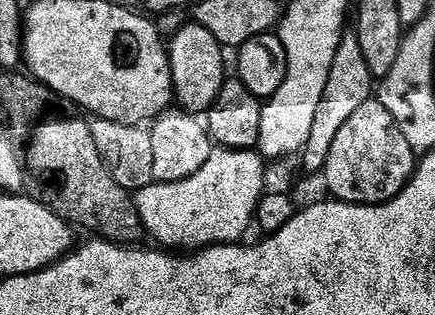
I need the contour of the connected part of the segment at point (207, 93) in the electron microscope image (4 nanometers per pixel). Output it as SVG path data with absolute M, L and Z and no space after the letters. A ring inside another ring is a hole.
M191 21L179 28L169 39L171 61L171 85L174 98L187 113L206 113L217 101L225 85L223 75L224 48L219 46L217 37L200 23ZM200 111L200 112L199 112Z

